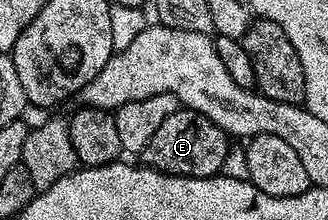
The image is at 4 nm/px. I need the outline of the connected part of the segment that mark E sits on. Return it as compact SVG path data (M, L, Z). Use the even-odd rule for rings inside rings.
M181 106L175 114L171 114L171 118L159 125L159 130L155 130L151 142L147 142L147 146L143 146L139 153L139 160L146 168L154 168L157 172L172 176L207 178L220 173L230 147L230 137L225 135L222 128L212 124L203 114Z

